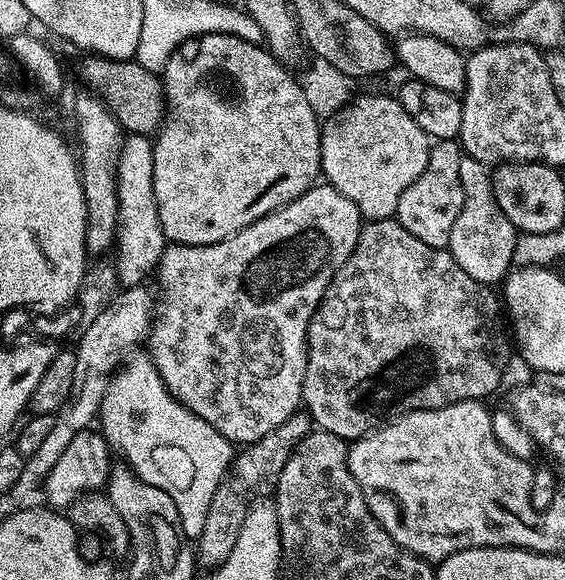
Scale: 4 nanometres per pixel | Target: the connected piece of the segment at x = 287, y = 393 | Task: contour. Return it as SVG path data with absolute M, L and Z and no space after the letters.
M326 182L316 183L314 186L301 193L296 200L278 208L276 212L262 216L257 222L245 226L237 234L225 238L216 244L205 246L189 246L188 244L168 243L163 250L163 257L159 259L157 277L159 276L159 292L155 305L155 315L151 322L151 331L147 334L145 351L150 356L153 366L157 366L157 374L165 382L165 386L173 394L175 400L185 405L197 418L205 418L209 426L230 440L232 445L246 446L265 438L281 422L285 422L290 416L300 411L303 399L303 379L305 378L305 366L307 365L307 327L318 310L321 298L329 286L331 279L341 270L345 258L353 254L357 246L359 231L363 229L364 219L360 216L357 206L345 198L338 190Z

